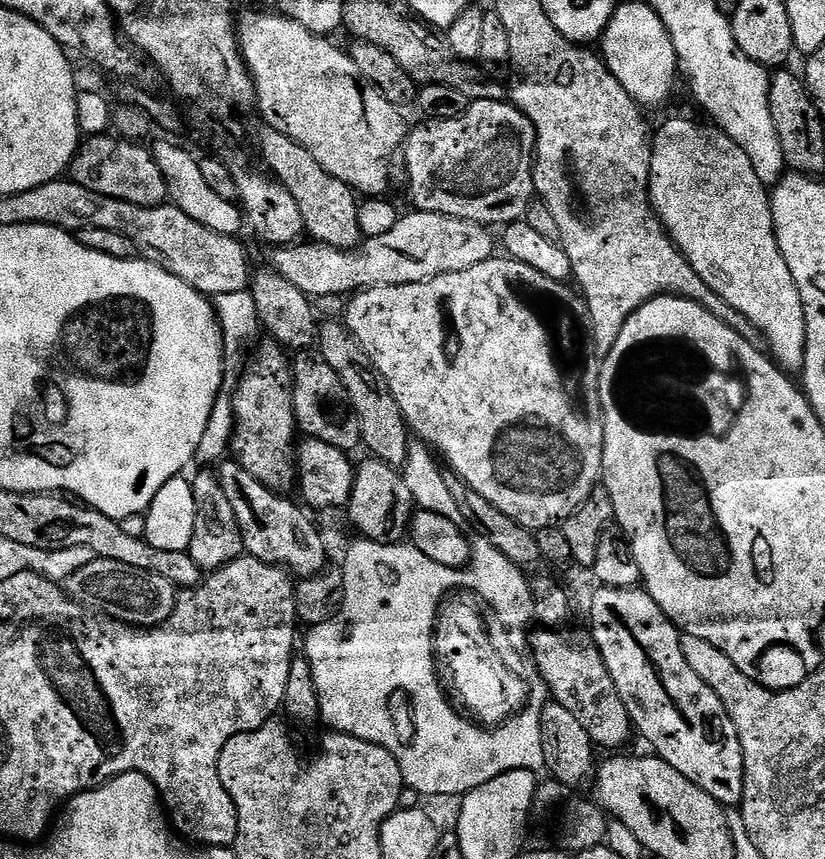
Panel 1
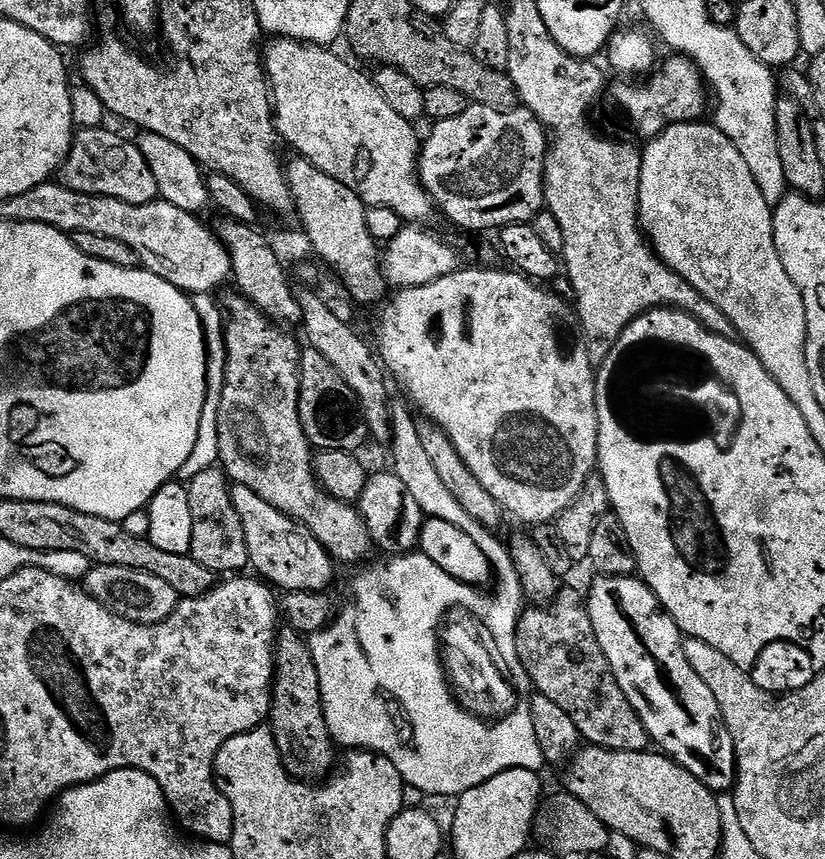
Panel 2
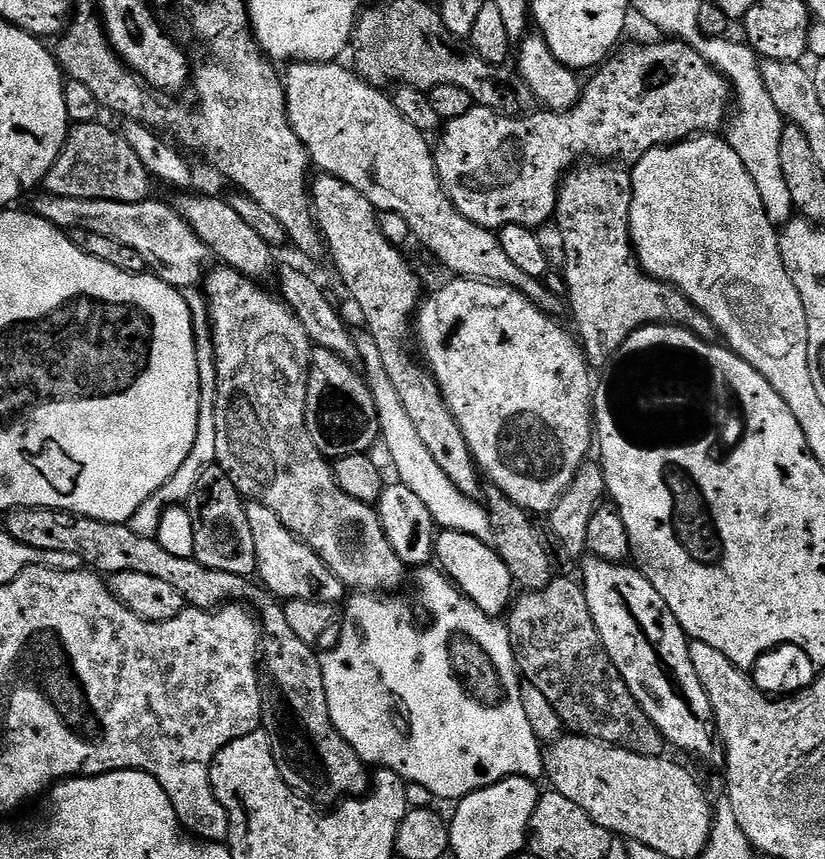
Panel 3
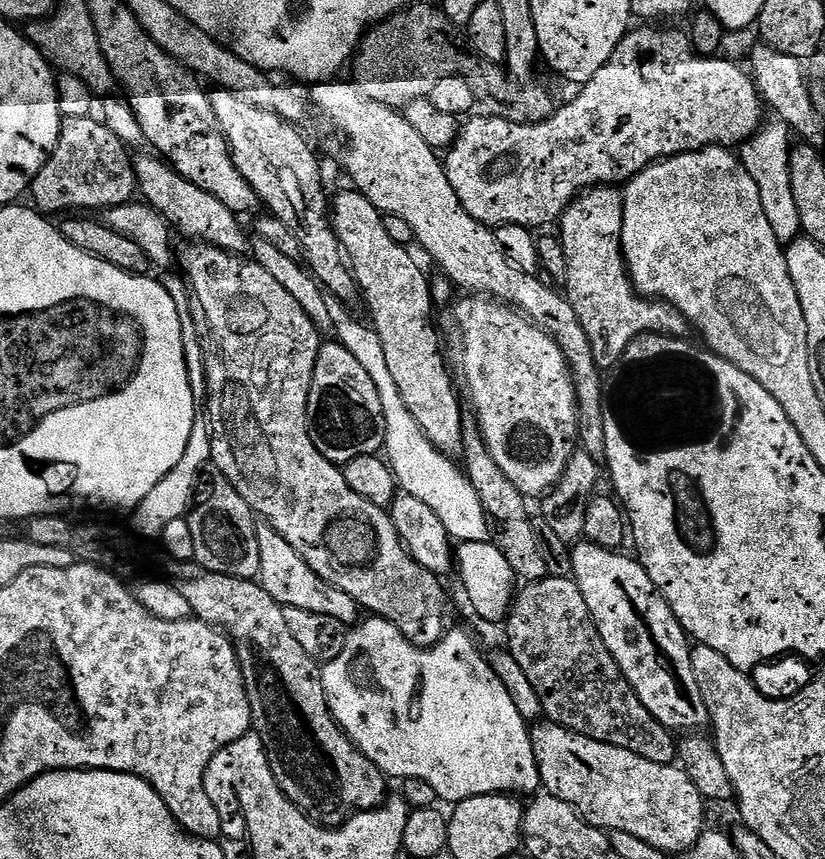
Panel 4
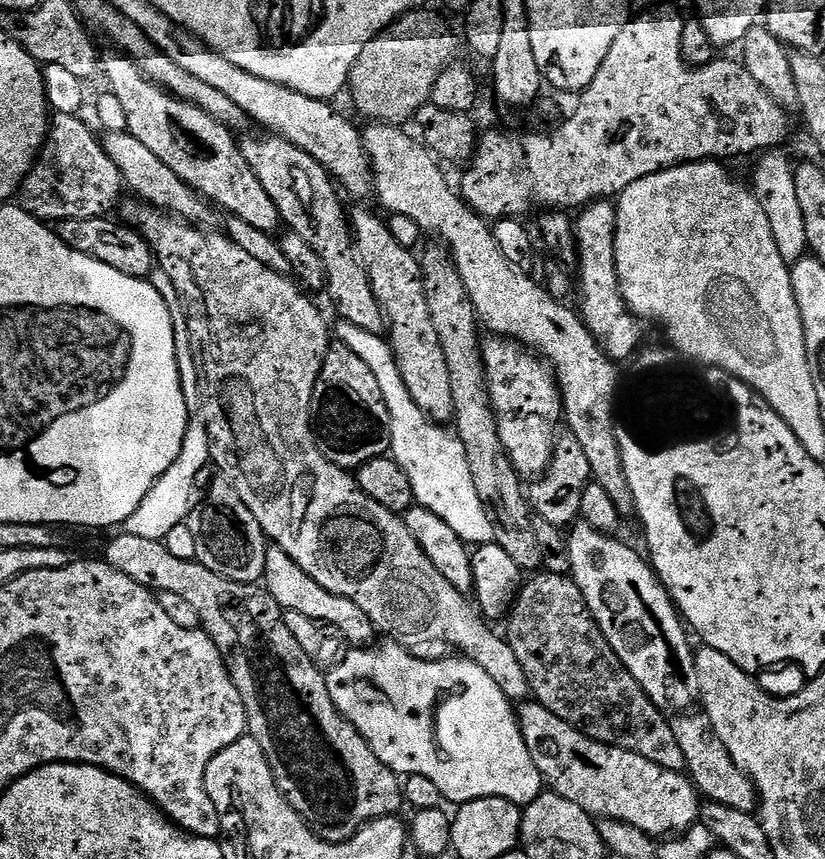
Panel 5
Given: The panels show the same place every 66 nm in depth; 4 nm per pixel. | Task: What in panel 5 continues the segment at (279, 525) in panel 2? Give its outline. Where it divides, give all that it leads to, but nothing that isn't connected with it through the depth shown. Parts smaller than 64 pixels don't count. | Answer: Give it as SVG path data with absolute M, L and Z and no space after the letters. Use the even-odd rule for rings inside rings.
M275 546L269 547L262 584L269 594L274 596L284 612L306 614L306 618L318 620L337 633L340 631L349 640L349 645L368 646L377 639L376 627L370 622L370 618L366 618L366 614L359 606L354 606L350 598L330 594L330 590L318 586L318 582L314 582L314 578L310 578L310 574L306 574L306 570L302 570L302 566L298 566L298 562L294 562L294 558L286 554L286 550Z

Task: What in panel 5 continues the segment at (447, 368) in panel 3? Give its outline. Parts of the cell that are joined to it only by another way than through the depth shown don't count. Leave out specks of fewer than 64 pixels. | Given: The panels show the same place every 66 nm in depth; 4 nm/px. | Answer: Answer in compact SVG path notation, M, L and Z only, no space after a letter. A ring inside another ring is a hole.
M493 335L488 339L482 344L484 370L502 446L521 477L539 478L551 464L562 432L564 402L555 371L535 351L511 338Z

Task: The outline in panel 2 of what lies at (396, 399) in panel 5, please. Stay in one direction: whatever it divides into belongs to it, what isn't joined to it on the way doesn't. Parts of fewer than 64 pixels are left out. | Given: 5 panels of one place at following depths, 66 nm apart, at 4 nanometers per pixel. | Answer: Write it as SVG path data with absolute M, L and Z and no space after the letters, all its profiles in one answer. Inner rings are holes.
M399 402L392 405L392 439L390 447L392 447L392 460L396 463L394 465L395 471L400 474L420 472L418 499L420 501L420 509L424 511L425 517L455 521L481 547L482 552L489 559L497 581L517 580L518 572L514 570L512 555L508 553L508 544L505 541L500 541L496 537L499 535L493 529L482 526L482 522L474 522L470 518L470 514L466 514L466 510L462 510L462 506L458 506L458 502L454 499L454 494L450 494L450 490L446 490L446 486L438 479L438 474L430 463L430 458L422 446L422 441L418 439L417 421L415 419L412 420L411 414L413 415L413 413L407 407L405 408Z

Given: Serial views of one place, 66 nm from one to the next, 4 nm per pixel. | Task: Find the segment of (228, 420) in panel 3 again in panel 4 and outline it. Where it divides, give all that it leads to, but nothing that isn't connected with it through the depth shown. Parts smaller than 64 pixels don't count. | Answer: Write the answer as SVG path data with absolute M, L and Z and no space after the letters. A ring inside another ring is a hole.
M196 242L188 247L192 248L186 249L184 253L179 253L178 264L190 265L192 277L187 283L191 290L199 290L199 311L200 308L204 311L204 316L208 319L208 328L212 331L212 338L220 348L220 357L217 358L216 364L212 364L208 368L208 413L206 413L206 419L212 433L211 463L214 465L215 471L221 472L235 486L238 494L242 494L242 498L250 505L257 517L263 518L267 524L274 526L274 530L278 530L278 534L282 534L282 538L286 538L286 542L290 542L290 546L294 546L294 550L298 550L298 554L302 554L302 558L314 570L314 574L318 574L323 580L330 582L330 586L338 586L338 590L350 594L350 598L354 598L354 602L359 604L365 613L381 616L382 619L398 626L398 630L402 630L402 634L411 644L417 644L420 648L433 648L442 639L441 633L436 633L436 611L448 604L448 596L444 593L444 584L440 581L443 579L437 573L430 571L429 568L422 567L408 553L408 548L401 540L391 515L385 509L374 506L374 502L366 502L366 498L354 494L354 490L350 490L350 486L346 482L343 471L337 465L329 462L312 441L312 435L308 429L308 399L314 378L314 366L318 362L322 343L321 329L316 328L314 322L310 322L306 310L302 310L302 306L298 306L297 300L262 265L245 258L243 255L224 252L209 244Z

